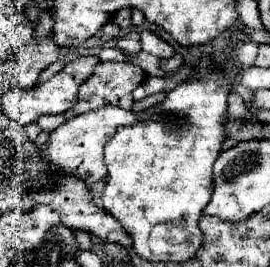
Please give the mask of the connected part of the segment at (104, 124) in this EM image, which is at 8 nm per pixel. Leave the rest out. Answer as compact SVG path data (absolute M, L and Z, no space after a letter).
M107 105L97 111L89 111L83 115L77 115L63 123L59 129L51 131L49 143L45 149L41 149L43 163L49 165L47 171L63 171L69 175L79 177L85 183L95 183L105 179L105 163L103 163L103 147L105 143L115 135L119 127L127 127L139 121L139 111L127 111L115 105Z

